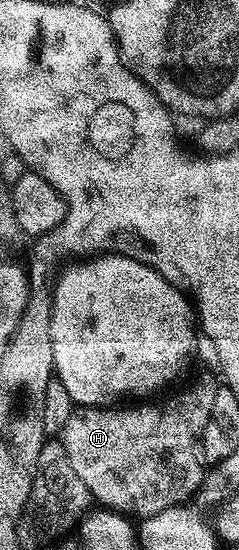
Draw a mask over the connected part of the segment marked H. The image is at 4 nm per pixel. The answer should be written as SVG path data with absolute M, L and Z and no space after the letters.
M202 377L199 381L191 383L187 389L179 391L175 397L170 397L167 401L158 401L155 405L146 405L150 403L130 403L127 409L118 409L122 407L78 407L75 408L73 415L68 419L68 423L64 423L60 434L60 440L64 451L68 451L68 463L72 463L72 471L76 471L76 475L80 475L80 480L83 481L84 487L88 487L91 498L95 502L98 501L99 506L105 507L107 510L129 515L134 519L151 517L165 509L171 509L177 505L185 505L191 499L190 496L194 492L201 490L204 485L204 458L202 455L202 436L204 435L204 427L208 424L208 415L212 415L212 403L216 399L216 391L218 390L219 382L213 381L210 377Z

